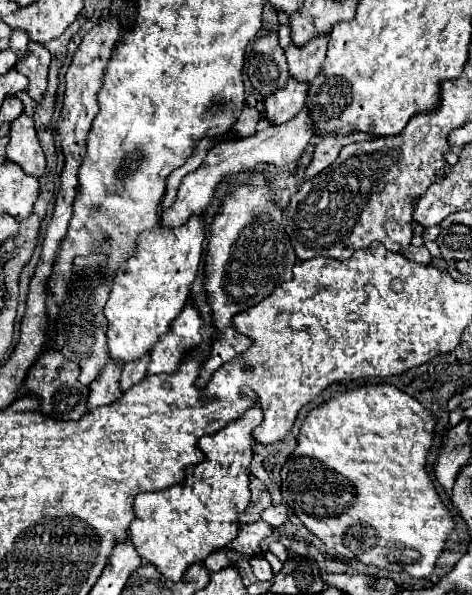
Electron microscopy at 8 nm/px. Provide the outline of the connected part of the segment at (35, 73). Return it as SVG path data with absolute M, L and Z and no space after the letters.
M30 42L28 44L28 56L20 58L18 64L16 64L16 70L20 74L24 74L30 84L28 84L28 94L32 100L40 102L44 92L46 92L46 86L48 86L48 66L50 66L50 52L38 44L38 42Z

